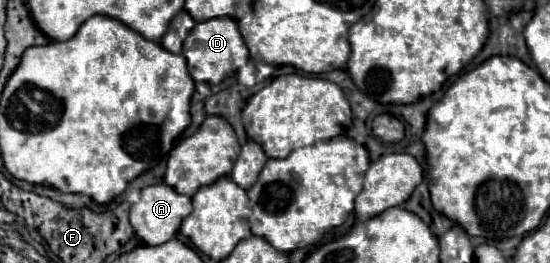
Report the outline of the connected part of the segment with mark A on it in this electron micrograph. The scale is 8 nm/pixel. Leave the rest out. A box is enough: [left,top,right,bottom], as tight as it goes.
[130,184,192,246]

